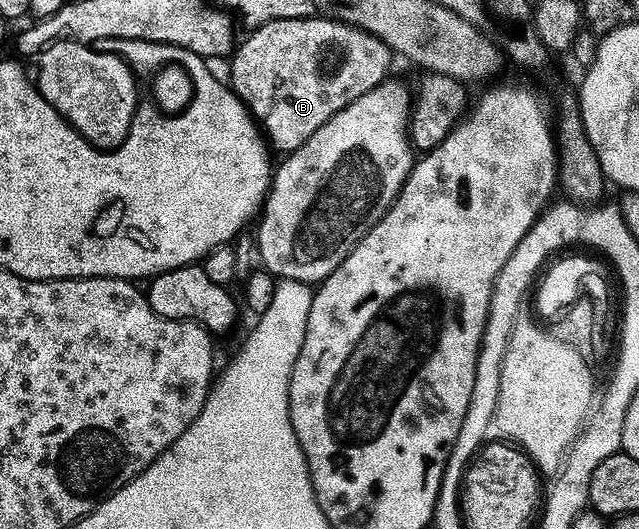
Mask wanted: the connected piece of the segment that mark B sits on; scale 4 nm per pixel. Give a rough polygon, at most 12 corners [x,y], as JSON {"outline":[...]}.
{"outline":[[333,18],[249,36],[228,82],[295,154],[392,74],[379,38]]}

